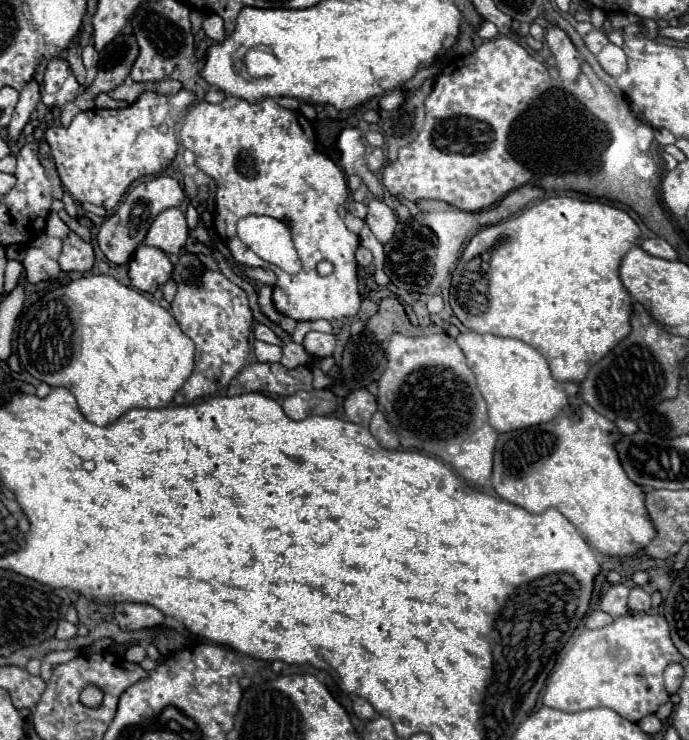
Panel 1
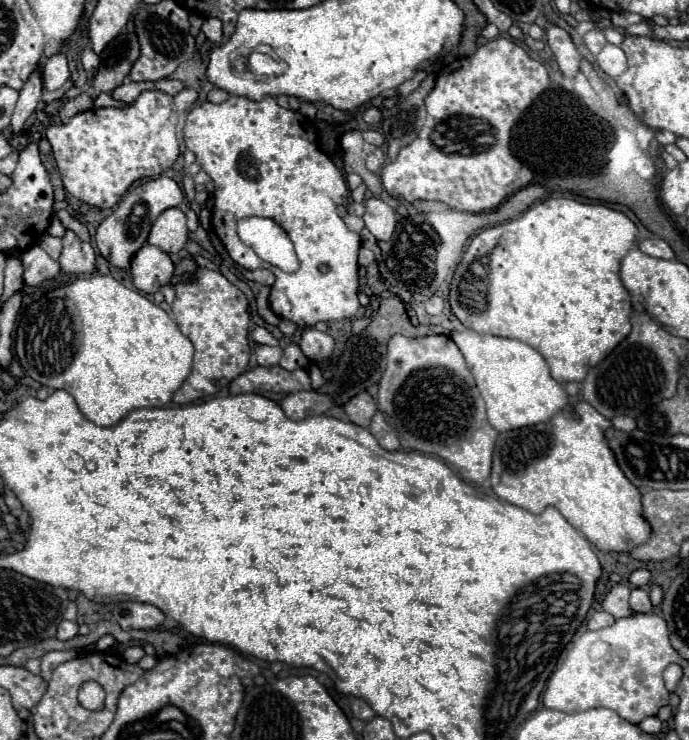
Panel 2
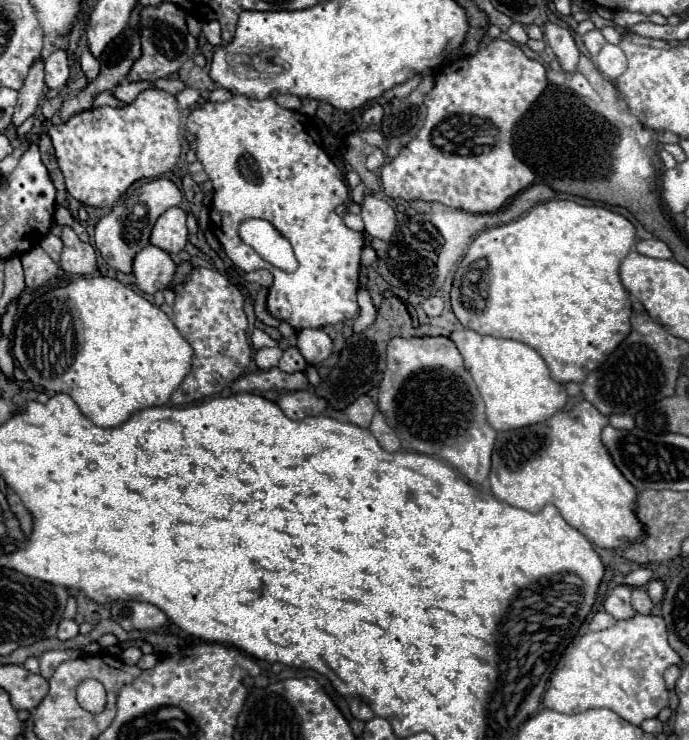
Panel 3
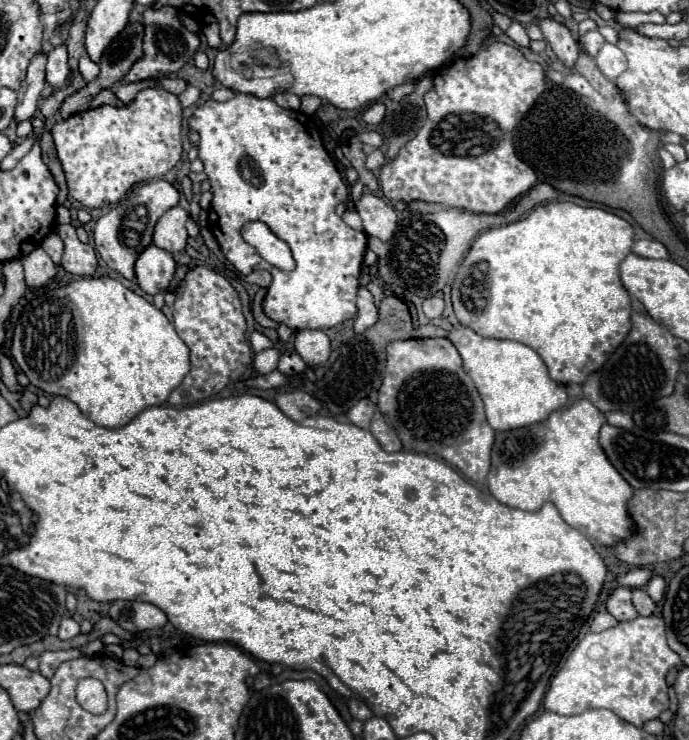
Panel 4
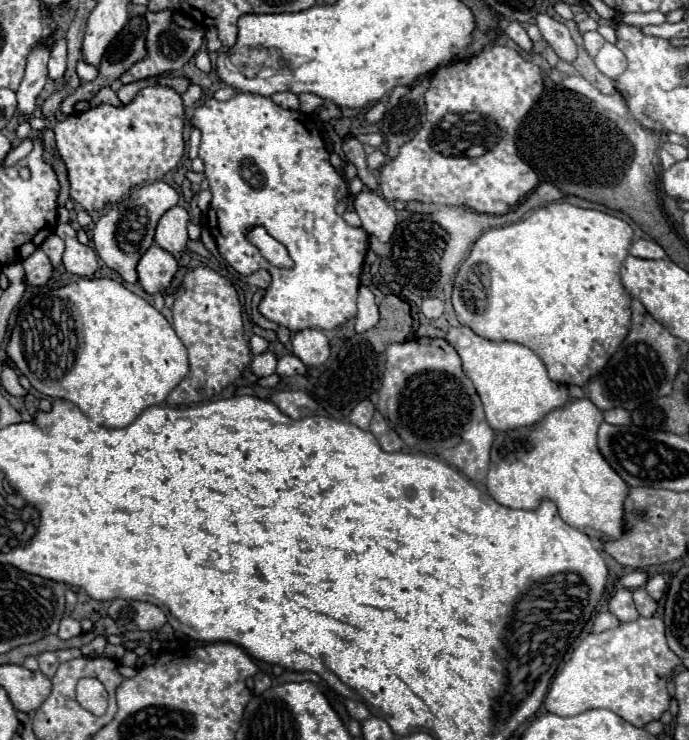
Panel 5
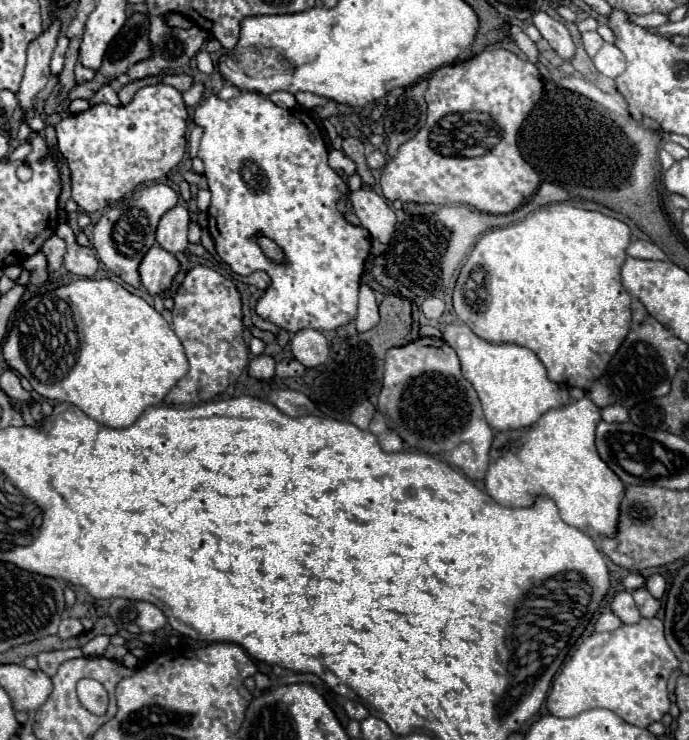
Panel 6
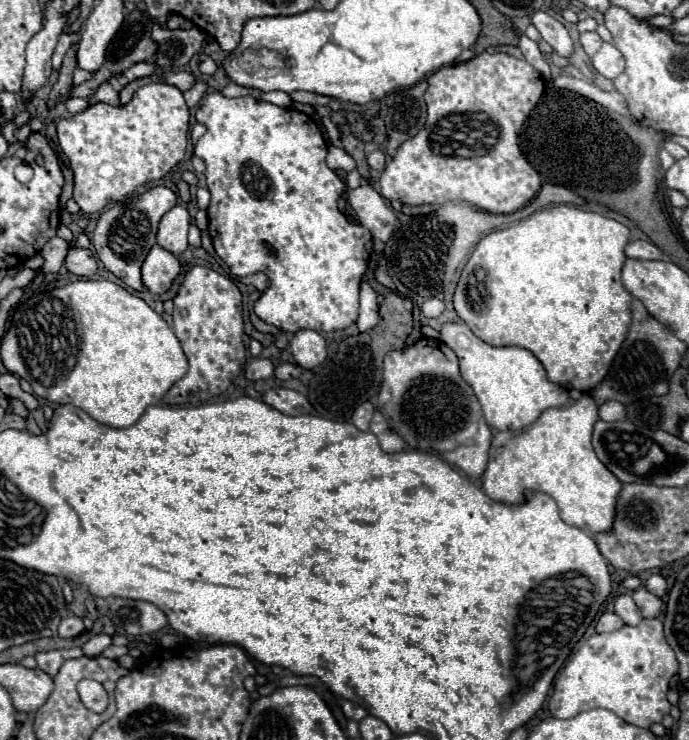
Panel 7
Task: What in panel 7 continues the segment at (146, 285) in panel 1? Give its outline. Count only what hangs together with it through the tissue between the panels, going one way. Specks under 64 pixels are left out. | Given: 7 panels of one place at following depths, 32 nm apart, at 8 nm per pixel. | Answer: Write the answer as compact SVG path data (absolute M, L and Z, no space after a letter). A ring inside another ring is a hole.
M158 244L152 246L142 264L142 282L152 294L164 294L180 274L180 260L172 252L164 252Z

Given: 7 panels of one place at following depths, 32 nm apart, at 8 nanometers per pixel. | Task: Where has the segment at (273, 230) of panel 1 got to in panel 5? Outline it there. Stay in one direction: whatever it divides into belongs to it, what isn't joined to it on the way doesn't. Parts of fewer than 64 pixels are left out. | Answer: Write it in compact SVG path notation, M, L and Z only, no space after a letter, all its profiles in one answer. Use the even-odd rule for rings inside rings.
M254 226L252 230L248 230L246 238L250 244L254 244L260 250L260 254L270 264L274 264L278 268L292 268L292 258L288 254L286 246L280 244L276 238L272 238L264 226Z

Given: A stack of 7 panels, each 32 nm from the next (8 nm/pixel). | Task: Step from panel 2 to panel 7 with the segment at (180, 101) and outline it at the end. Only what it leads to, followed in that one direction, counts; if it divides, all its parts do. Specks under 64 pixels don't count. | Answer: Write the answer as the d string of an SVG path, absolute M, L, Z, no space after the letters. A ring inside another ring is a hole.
M196 82L190 90L186 90L186 92L184 92L186 104L188 104L188 106L196 106L196 104L202 100L204 92L206 92L206 84L204 84L204 82Z

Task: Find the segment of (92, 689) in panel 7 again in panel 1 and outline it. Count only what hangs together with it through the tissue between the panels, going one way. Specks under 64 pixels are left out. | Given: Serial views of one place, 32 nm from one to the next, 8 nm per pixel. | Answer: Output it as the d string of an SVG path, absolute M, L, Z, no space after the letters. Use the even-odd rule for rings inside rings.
M88 686L88 688L84 688L84 692L82 692L82 696L80 696L80 700L84 702L84 704L88 704L88 706L100 706L100 700L102 700L102 692L96 688L96 686Z

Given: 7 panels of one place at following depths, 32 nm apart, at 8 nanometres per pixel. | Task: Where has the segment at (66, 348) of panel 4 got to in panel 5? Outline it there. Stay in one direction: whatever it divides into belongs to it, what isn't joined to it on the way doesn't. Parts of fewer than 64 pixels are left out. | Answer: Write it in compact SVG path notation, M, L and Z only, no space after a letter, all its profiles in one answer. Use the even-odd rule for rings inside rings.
M80 278L68 286L62 286L58 290L50 290L44 296L36 296L32 298L18 314L8 348L6 348L8 360L30 380L30 384L40 390L44 396L50 398L62 398L62 400L70 400L74 402L88 418L92 418L96 424L106 426L106 428L124 428L128 424L132 424L132 420L136 420L136 416L148 408L148 406L156 406L162 404L166 400L166 396L170 394L170 390L174 386L178 386L178 382L188 374L188 352L186 346L182 344L182 340L176 336L174 328L170 326L170 322L152 306L148 304L142 296L136 296L134 292L126 290L120 282L110 280L110 278Z

